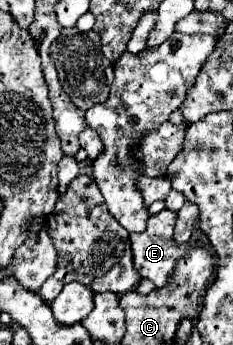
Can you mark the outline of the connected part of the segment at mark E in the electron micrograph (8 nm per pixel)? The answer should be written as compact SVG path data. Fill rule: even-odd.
M164 209L156 215L148 217L148 227L142 233L130 233L130 243L132 243L132 255L134 255L134 269L140 273L142 279L154 281L156 287L164 287L176 267L176 263L194 247L202 247L200 241L190 239L186 243L176 243L174 241L174 223L176 223L176 213L170 209Z

